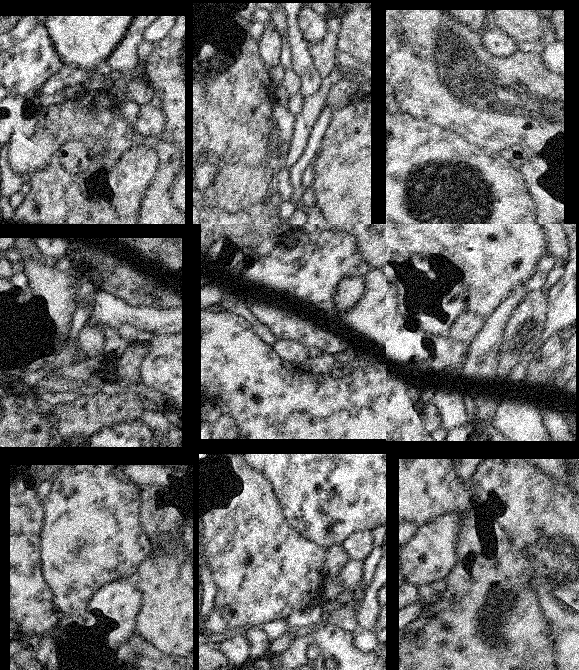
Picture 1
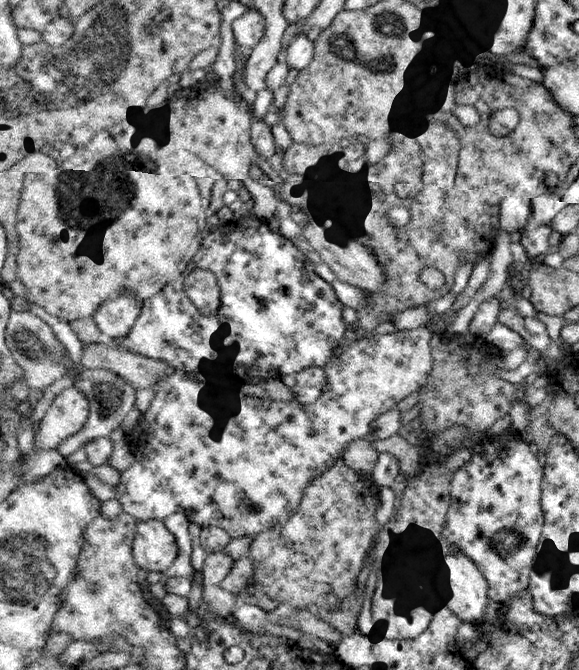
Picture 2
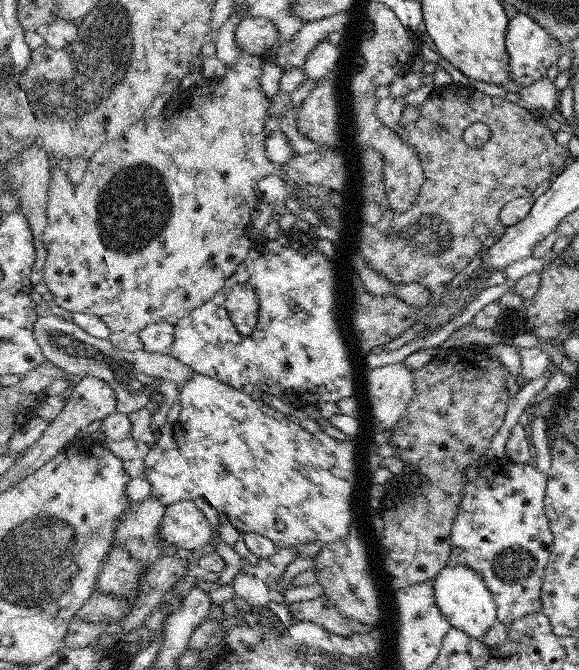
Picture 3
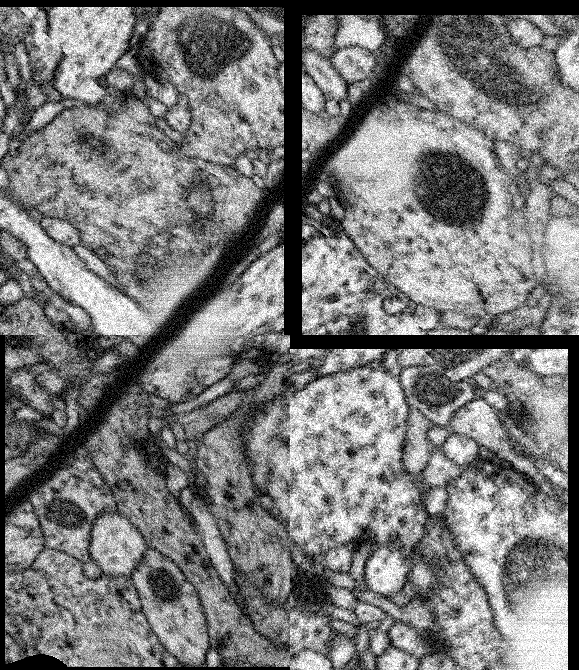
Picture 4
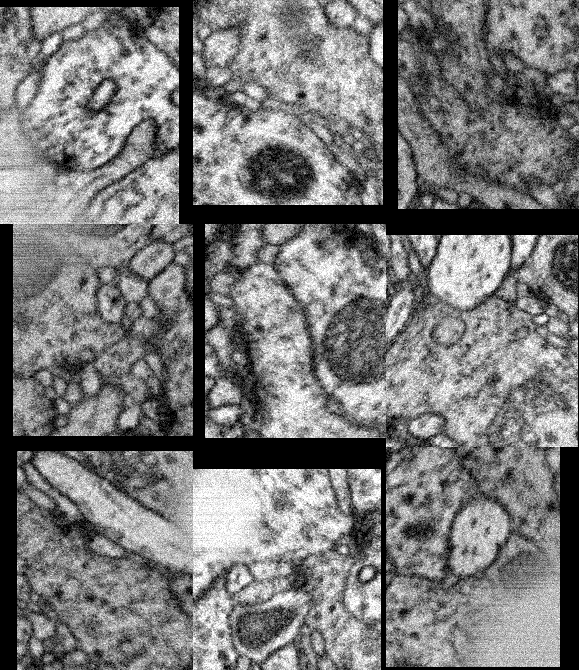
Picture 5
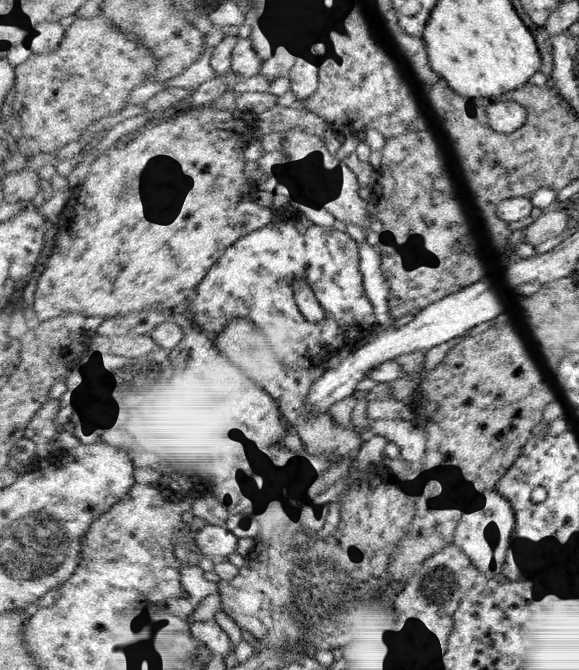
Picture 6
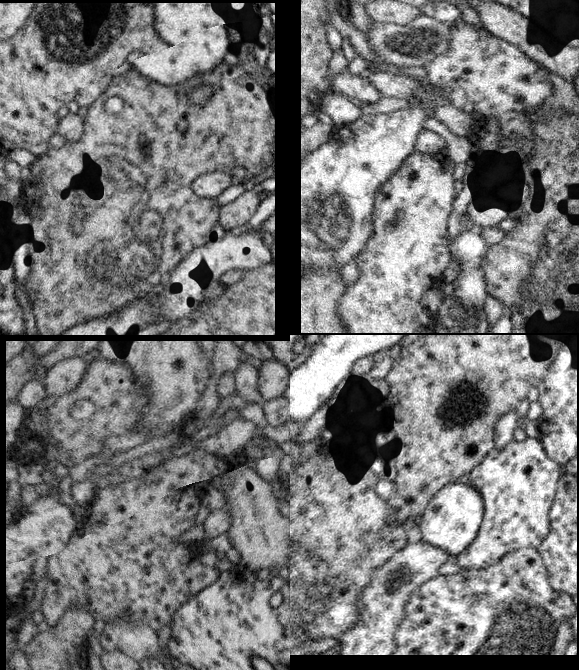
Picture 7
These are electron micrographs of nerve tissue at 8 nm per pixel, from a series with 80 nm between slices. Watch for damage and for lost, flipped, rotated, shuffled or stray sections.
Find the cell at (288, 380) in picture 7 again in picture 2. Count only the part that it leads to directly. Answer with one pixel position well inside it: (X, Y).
(248, 31)

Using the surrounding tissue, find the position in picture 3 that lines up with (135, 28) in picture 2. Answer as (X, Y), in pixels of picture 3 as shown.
(135, 30)

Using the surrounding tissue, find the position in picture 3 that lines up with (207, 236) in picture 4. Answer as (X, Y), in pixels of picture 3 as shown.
(399, 211)

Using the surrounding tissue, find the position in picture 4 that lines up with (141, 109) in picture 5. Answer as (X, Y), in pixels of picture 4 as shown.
(352, 315)

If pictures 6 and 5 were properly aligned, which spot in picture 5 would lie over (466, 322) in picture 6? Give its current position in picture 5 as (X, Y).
(169, 562)

